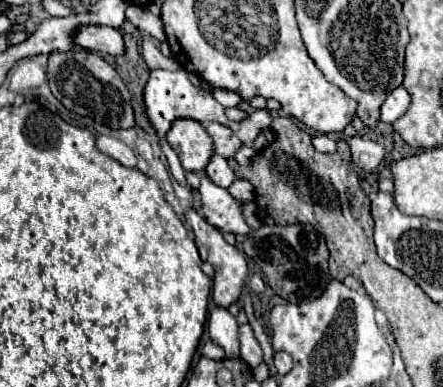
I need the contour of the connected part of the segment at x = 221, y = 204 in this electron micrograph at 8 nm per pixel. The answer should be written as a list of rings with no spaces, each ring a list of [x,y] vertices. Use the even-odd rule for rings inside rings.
[[[202,173],[202,185],[200,185],[200,201],[202,201],[202,213],[204,219],[212,227],[220,227],[226,233],[234,235],[248,235],[250,227],[246,225],[242,217],[240,202],[234,199],[226,189],[214,185],[204,173]]]

